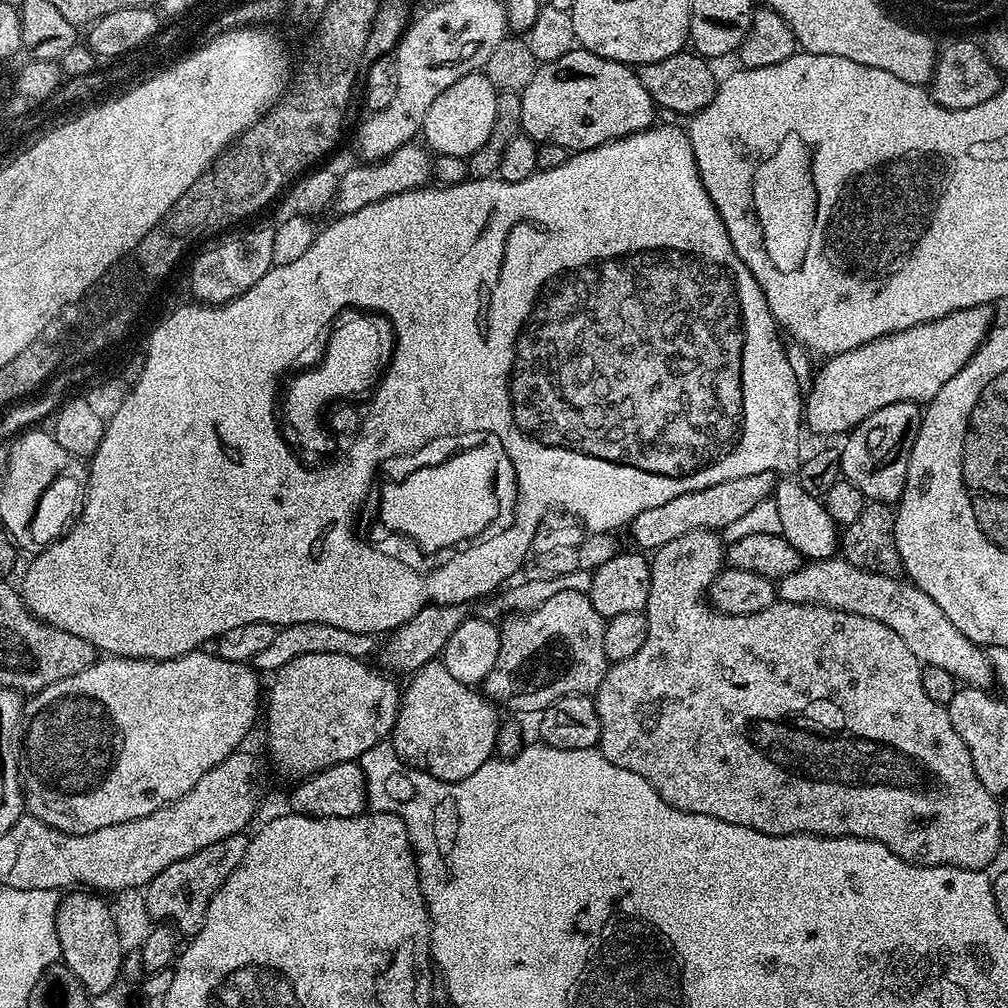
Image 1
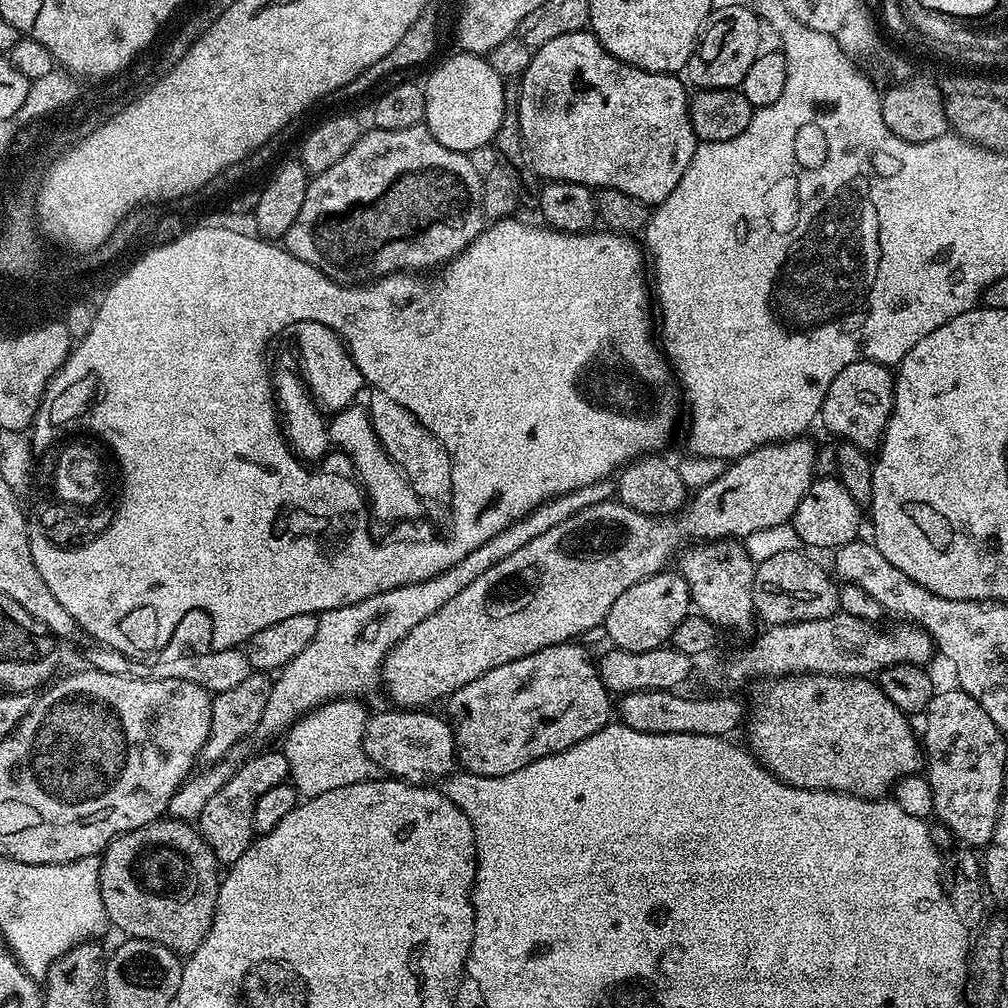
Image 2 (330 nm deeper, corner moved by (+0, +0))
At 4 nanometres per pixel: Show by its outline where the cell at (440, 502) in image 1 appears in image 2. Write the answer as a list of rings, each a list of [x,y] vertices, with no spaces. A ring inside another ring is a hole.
[[[363,403],[348,405],[342,411],[335,413],[327,421],[327,425],[331,443],[335,447],[337,444],[348,455],[349,462],[356,467],[361,480],[359,483],[366,493],[367,503],[375,519],[377,516],[380,520],[412,520],[419,512],[422,512],[420,497],[416,495],[397,464],[384,453],[384,448],[372,428],[372,417],[369,416],[367,407]]]

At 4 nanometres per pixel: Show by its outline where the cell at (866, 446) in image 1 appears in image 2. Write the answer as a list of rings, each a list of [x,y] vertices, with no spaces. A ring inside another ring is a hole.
[[[855,360],[842,370],[838,370],[838,378],[830,382],[830,390],[826,390],[826,398],[820,407],[819,419],[841,441],[858,446],[865,453],[872,454],[879,449],[880,441],[888,419],[892,417],[892,389],[894,376],[889,365],[879,364],[873,360]]]

